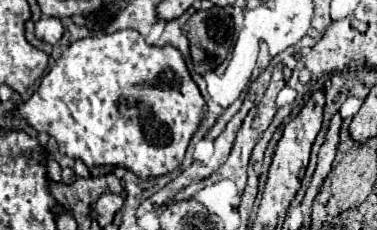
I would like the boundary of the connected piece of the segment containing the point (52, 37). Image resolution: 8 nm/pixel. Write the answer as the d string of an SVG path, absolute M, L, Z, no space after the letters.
M42 16L36 22L36 38L46 42L46 44L56 44L62 36L64 36L64 26L60 24L58 18L50 18L50 16Z

